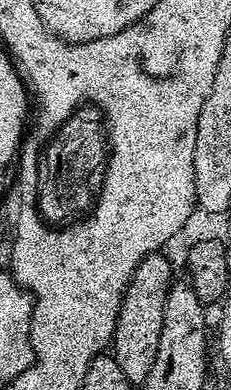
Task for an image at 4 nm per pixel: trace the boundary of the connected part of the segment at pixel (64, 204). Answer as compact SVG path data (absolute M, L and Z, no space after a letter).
M94 105L76 109L74 115L55 132L41 153L39 170L39 213L52 227L73 225L83 220L95 205L107 170L107 126L103 112Z

